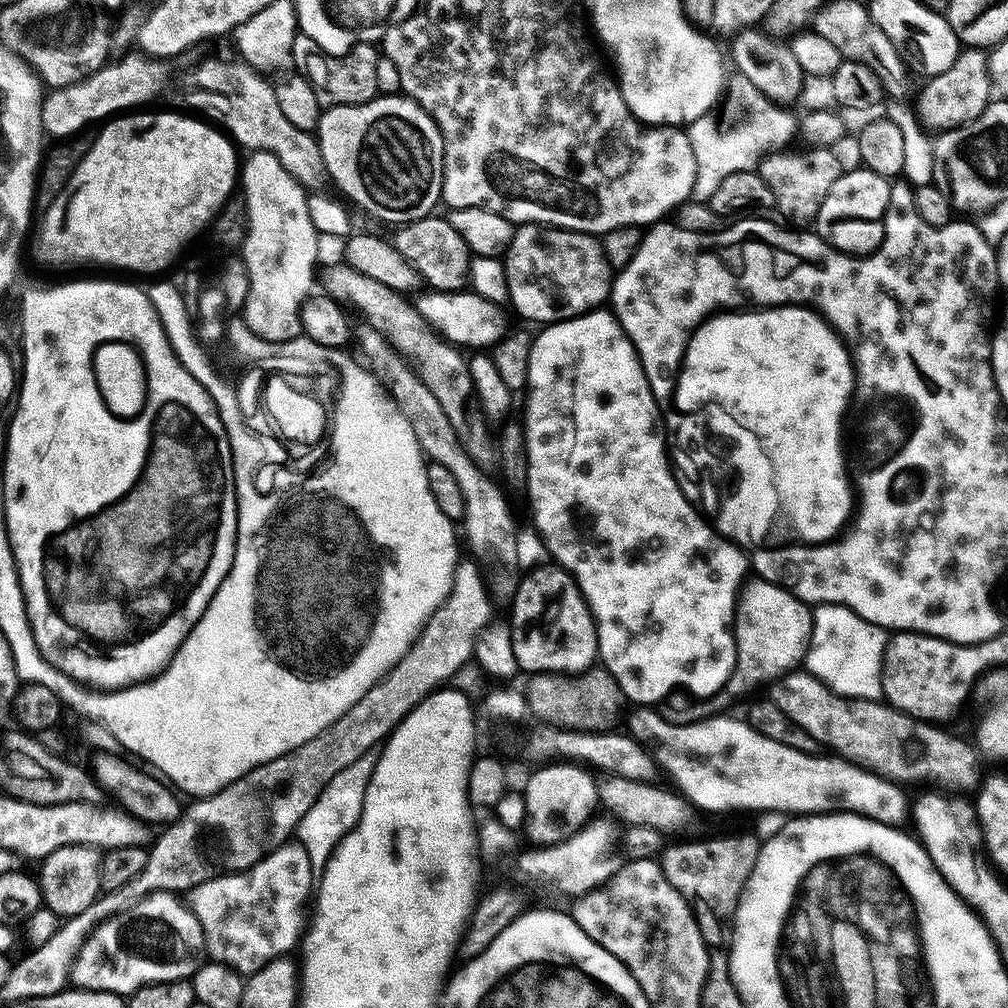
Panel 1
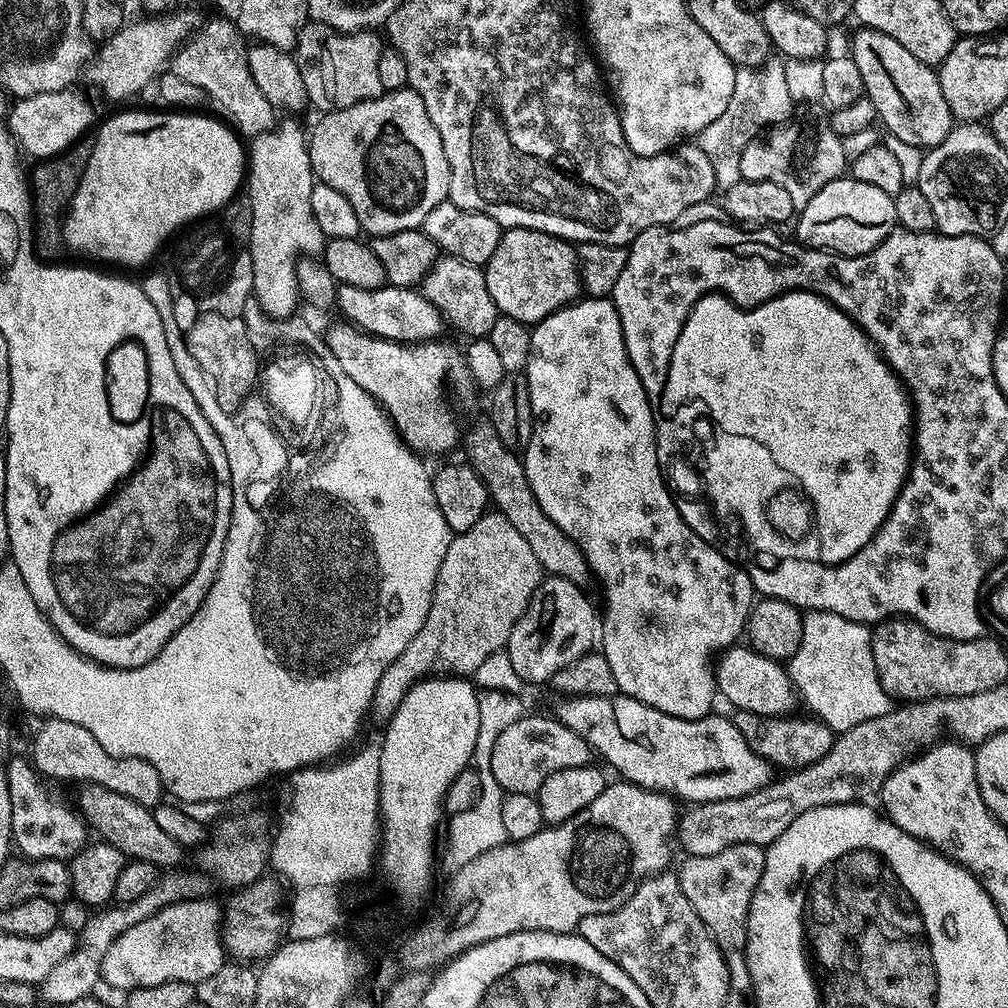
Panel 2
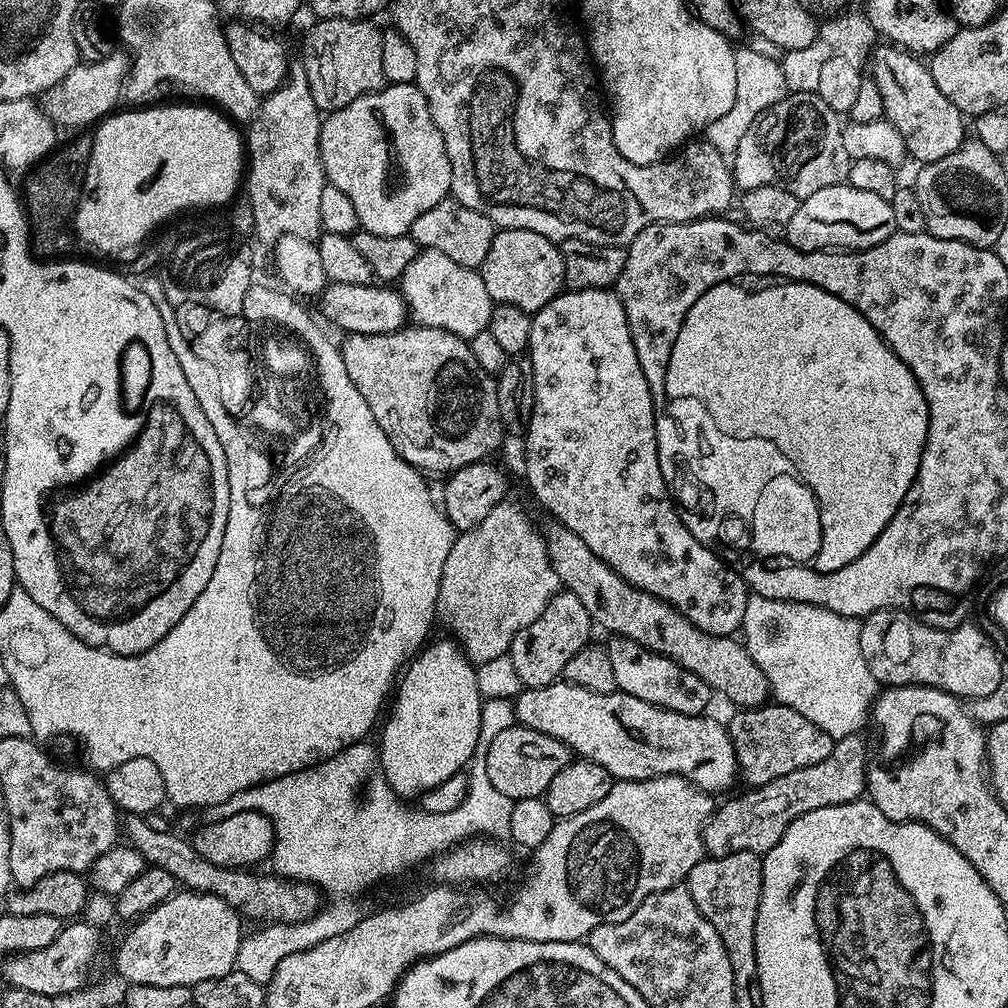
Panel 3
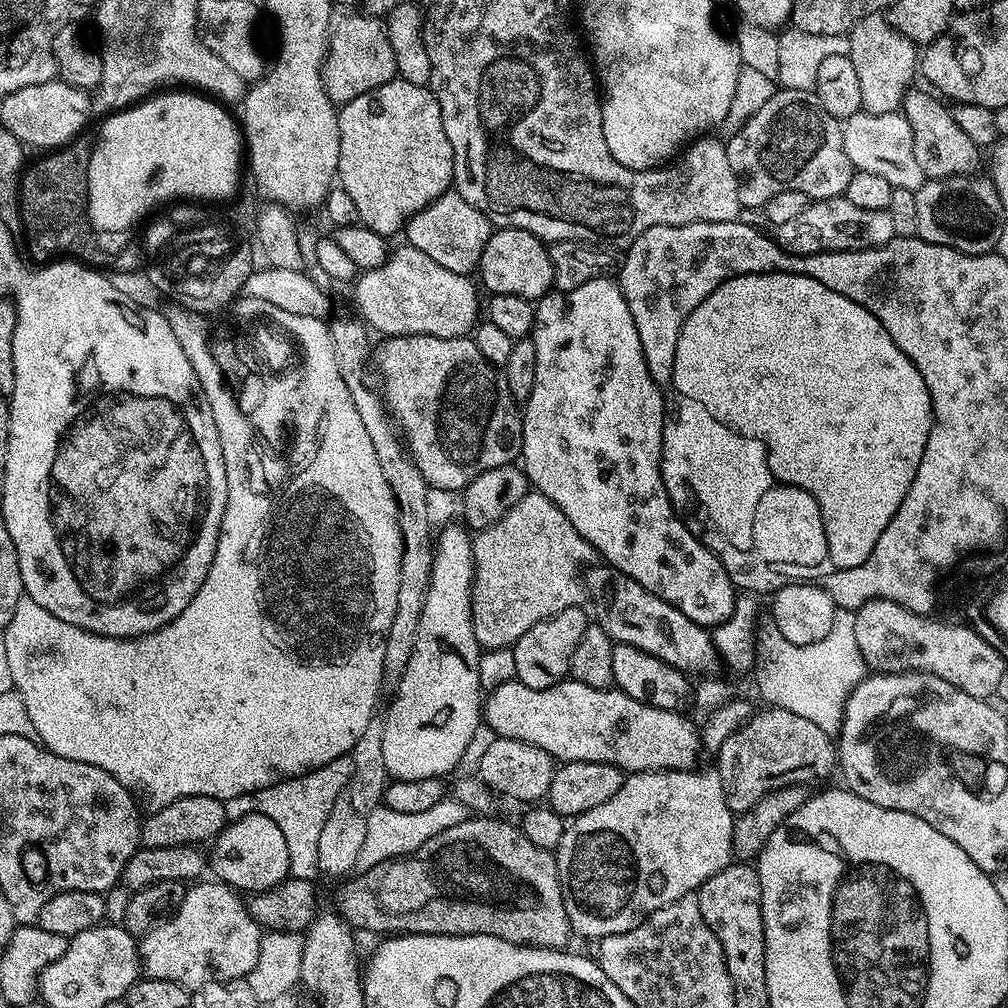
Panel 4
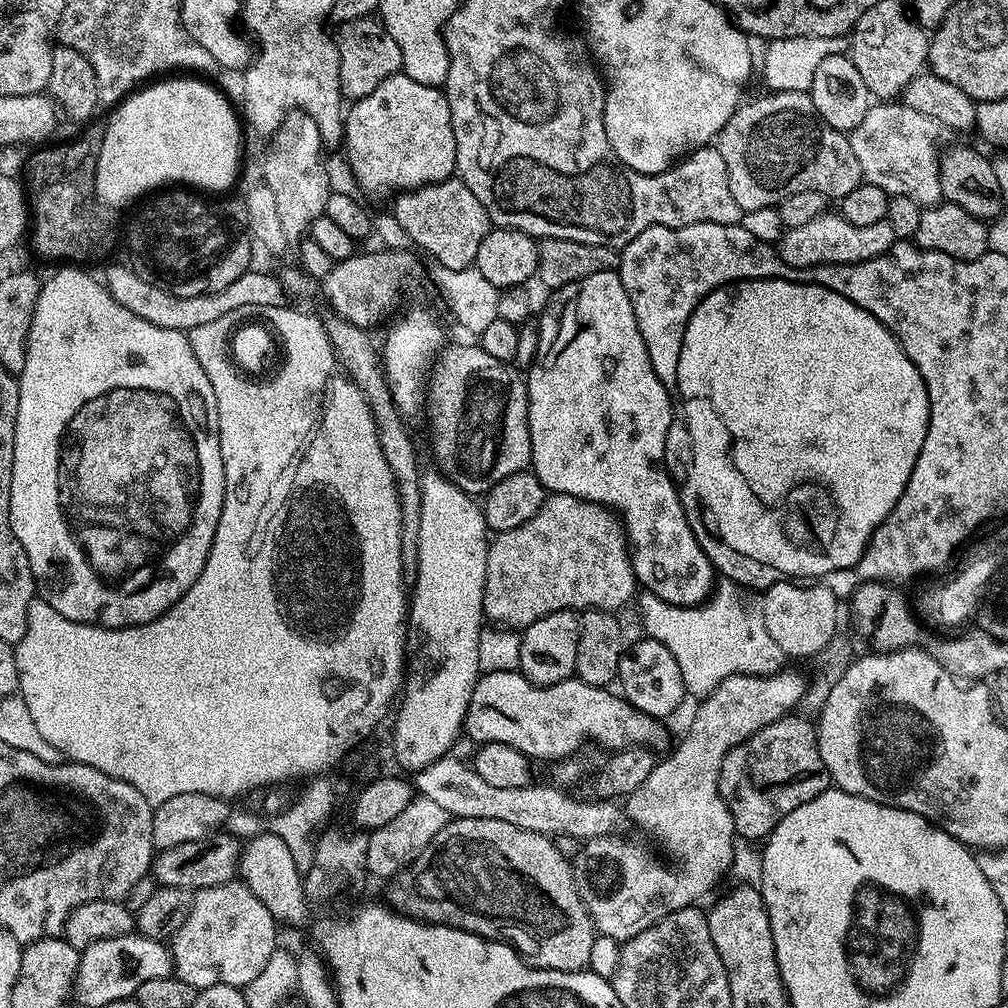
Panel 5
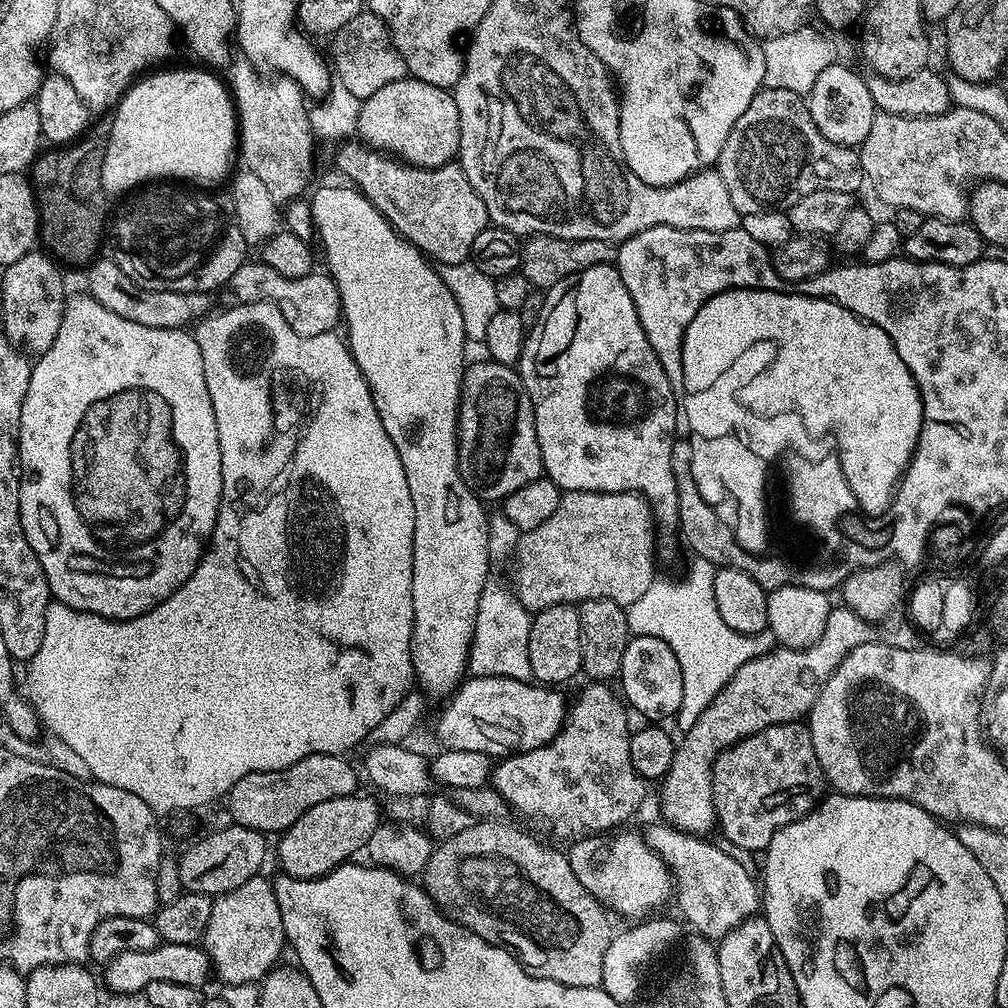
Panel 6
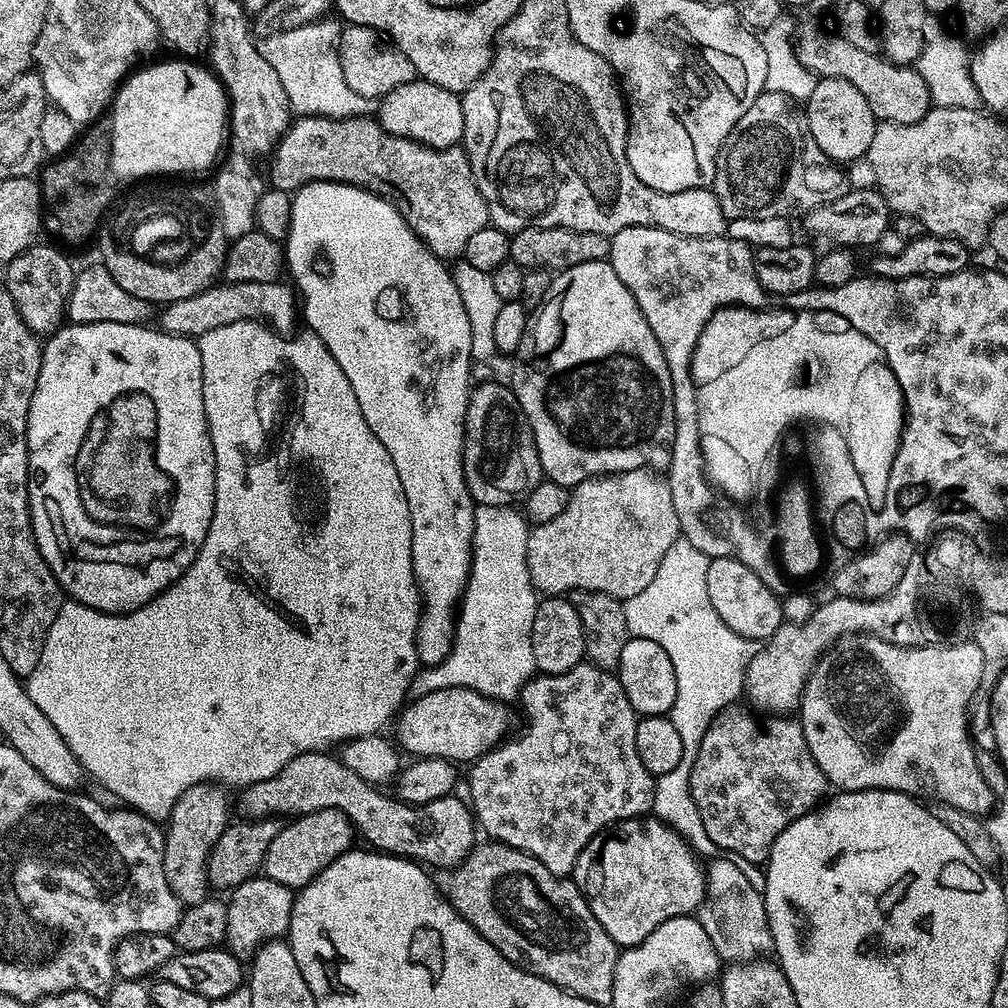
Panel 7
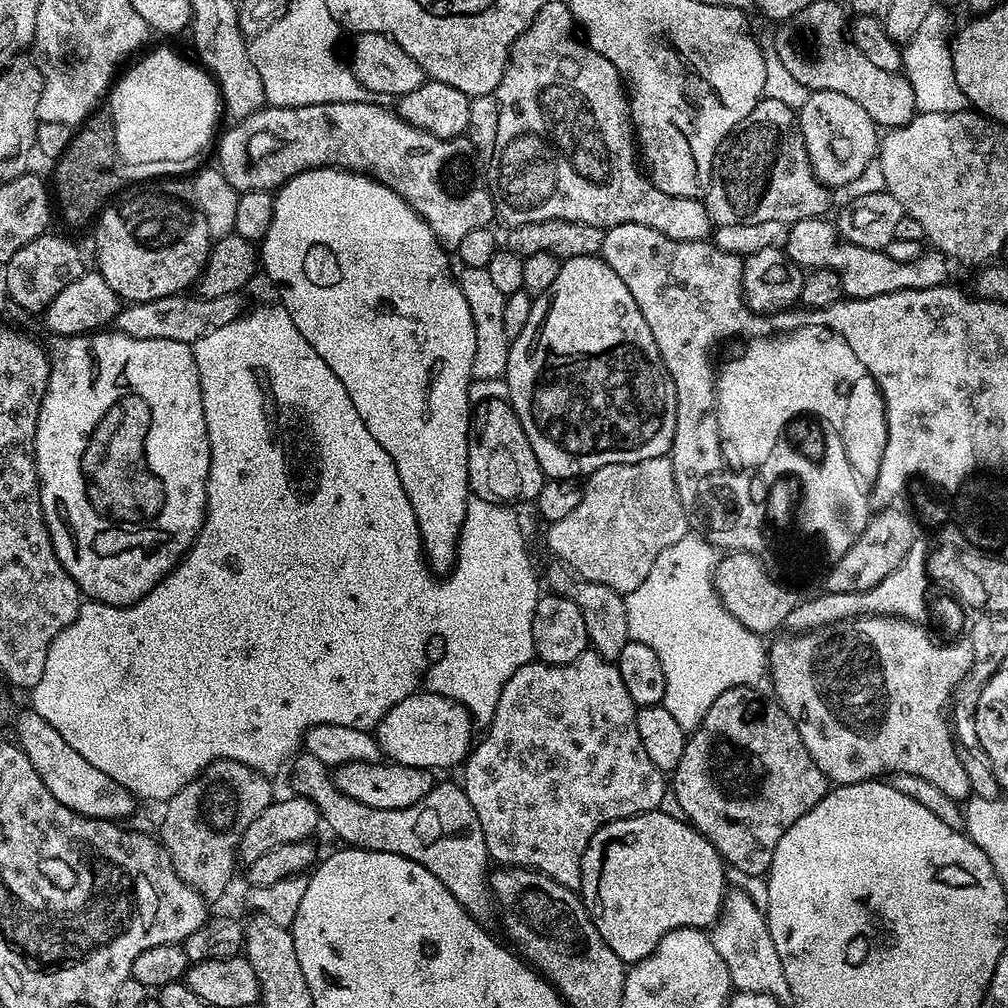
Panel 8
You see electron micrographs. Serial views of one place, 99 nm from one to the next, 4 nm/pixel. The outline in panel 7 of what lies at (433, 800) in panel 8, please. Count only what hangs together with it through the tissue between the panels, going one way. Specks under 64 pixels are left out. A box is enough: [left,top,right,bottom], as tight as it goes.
[240,750,478,870]

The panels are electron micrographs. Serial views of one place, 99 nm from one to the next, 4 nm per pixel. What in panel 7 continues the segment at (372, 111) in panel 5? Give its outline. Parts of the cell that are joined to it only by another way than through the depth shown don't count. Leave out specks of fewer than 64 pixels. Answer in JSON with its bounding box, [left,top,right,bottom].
[378,78,464,148]

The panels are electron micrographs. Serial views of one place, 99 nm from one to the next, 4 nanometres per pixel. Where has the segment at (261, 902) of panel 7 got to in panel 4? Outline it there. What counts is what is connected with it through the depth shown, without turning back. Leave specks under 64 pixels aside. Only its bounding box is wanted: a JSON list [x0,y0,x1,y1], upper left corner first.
[139,883,262,990]

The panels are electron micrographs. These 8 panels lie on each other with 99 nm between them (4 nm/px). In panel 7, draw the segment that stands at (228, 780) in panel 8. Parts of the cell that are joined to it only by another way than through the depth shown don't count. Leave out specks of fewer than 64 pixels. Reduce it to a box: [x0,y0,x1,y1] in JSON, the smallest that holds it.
[164,783,230,905]

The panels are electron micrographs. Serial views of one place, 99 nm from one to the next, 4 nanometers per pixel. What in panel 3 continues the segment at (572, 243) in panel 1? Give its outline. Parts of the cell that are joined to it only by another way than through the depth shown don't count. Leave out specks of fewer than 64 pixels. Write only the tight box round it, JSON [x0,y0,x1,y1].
[478,228,565,314]

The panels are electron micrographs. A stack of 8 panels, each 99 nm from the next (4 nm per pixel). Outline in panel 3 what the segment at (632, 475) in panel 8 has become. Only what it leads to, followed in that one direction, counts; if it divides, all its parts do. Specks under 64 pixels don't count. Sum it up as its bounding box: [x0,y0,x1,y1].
[436,498,561,666]

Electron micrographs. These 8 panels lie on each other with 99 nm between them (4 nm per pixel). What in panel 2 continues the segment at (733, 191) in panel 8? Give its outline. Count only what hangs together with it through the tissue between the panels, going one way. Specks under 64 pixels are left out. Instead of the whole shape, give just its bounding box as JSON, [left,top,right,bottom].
[740,119,846,210]

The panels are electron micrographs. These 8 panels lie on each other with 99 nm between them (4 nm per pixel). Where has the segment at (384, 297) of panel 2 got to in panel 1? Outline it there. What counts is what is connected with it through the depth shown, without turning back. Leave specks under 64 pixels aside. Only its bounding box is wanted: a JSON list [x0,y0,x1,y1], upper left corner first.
[414,290,510,350]

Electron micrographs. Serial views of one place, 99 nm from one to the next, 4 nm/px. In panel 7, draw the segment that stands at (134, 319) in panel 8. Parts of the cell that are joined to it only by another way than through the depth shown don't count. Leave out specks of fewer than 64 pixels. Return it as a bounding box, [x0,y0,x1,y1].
[158,282,298,338]

